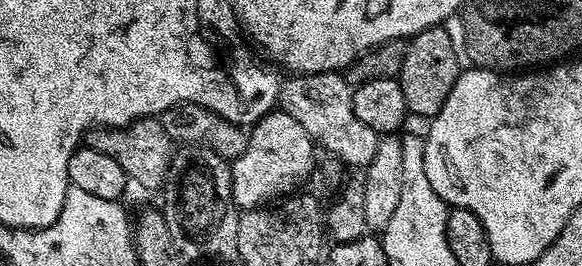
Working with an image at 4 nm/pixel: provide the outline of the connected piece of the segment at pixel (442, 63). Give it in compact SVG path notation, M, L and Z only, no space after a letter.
M444 26L428 27L427 30L412 36L405 49L405 60L399 76L409 115L413 117L415 115L426 115L426 117L437 115L439 109L443 109L443 101L447 101L462 70L463 65L456 59L451 37L447 37Z

